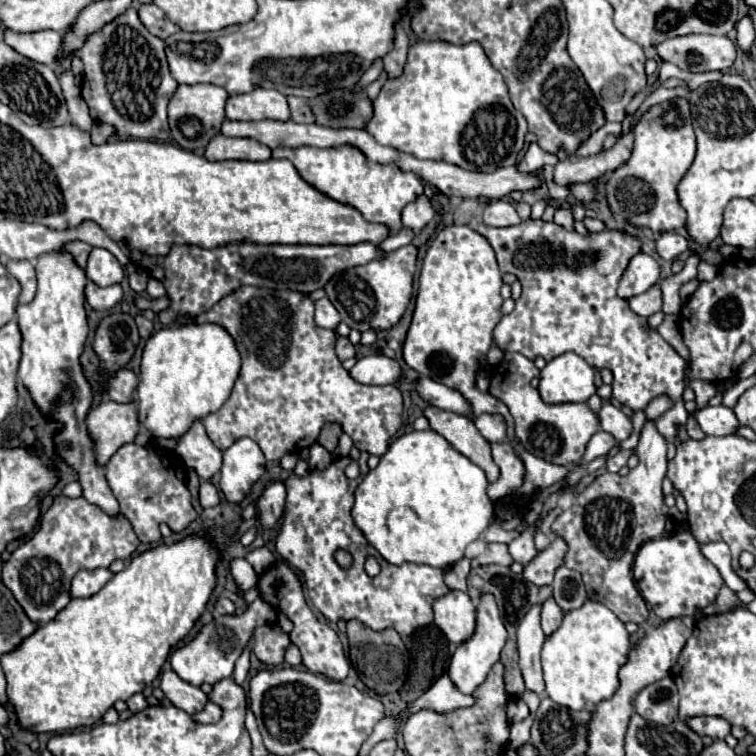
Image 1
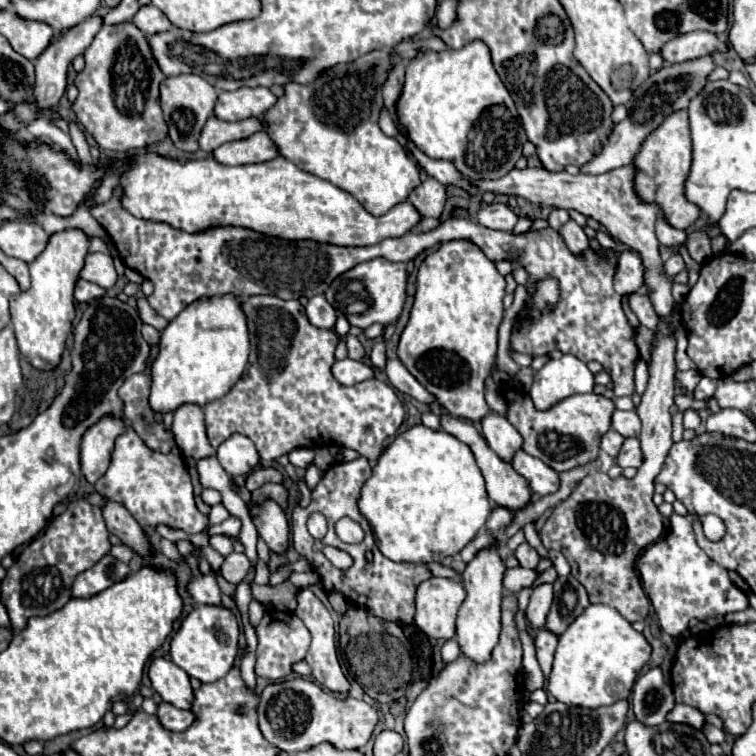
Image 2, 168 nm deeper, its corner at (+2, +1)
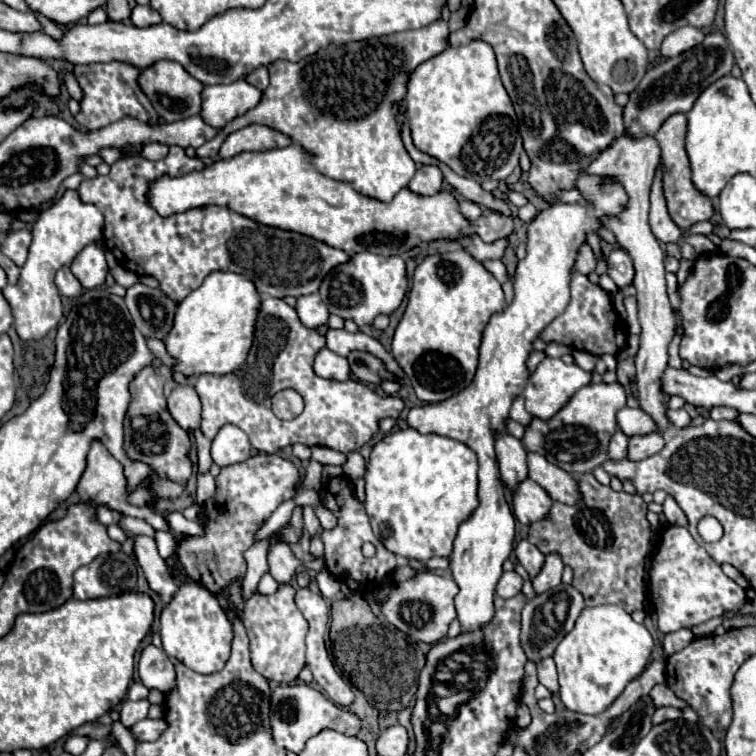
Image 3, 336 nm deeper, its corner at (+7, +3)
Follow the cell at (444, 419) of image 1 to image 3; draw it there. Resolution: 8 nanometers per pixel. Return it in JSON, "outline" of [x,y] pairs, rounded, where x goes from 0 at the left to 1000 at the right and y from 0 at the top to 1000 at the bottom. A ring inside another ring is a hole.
{"outline":[[[694,632],[676,648],[676,664],[679,680],[689,693],[702,693],[721,685],[731,667],[724,651],[702,632]]]}

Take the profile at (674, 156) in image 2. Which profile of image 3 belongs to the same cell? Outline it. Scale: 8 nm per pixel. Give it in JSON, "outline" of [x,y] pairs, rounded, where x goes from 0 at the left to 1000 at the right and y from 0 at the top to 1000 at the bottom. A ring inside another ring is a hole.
{"outline":[[[890,151],[885,153],[877,167],[872,169],[872,175],[866,177],[866,185],[874,196],[874,222],[877,222],[877,251],[880,251],[880,262],[882,262],[882,275],[885,275],[885,286],[888,291],[898,299],[898,302],[911,302],[919,294],[927,291],[938,291],[943,283],[943,267],[933,265],[933,259],[927,254],[919,251],[917,241],[914,241],[914,225],[911,225],[911,212],[909,212],[909,201],[906,201],[906,172],[909,172],[909,156],[906,151]]]}

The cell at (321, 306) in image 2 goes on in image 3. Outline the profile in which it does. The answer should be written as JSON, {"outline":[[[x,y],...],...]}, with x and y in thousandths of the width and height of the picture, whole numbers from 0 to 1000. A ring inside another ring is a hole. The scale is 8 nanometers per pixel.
{"outline":[[[406,389],[406,392],[396,392],[393,394],[393,415],[398,421],[398,426],[406,434],[422,434],[427,429],[433,429],[435,413],[433,405],[427,402],[422,389]]]}

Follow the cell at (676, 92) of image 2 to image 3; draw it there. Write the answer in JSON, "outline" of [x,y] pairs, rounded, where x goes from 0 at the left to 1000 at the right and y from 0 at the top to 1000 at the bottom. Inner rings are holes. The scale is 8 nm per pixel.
{"outline":[[[935,45],[933,53],[903,69],[896,77],[882,77],[880,82],[864,87],[856,93],[851,106],[843,111],[843,116],[832,124],[832,135],[824,143],[824,164],[827,164],[827,180],[861,180],[872,172],[872,167],[893,148],[911,148],[922,127],[946,106],[962,101],[970,90],[970,69],[959,53],[956,45]]]}

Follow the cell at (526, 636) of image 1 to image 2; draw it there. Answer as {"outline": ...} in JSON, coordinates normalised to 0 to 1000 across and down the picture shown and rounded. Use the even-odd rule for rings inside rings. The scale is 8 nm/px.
{"outline":[[[714,772],[706,778],[704,788],[701,788],[701,799],[698,799],[698,820],[701,820],[701,828],[714,833],[714,828],[720,825],[720,817],[728,807],[728,799],[730,799],[730,772]]]}

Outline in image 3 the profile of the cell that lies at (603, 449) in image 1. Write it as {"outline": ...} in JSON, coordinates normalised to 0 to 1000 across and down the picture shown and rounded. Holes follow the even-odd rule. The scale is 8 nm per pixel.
{"outline":[[[816,569],[813,577],[808,577],[803,603],[806,603],[808,608],[824,608],[824,606],[829,603],[829,582],[832,582],[832,579],[829,579],[821,569]]]}

